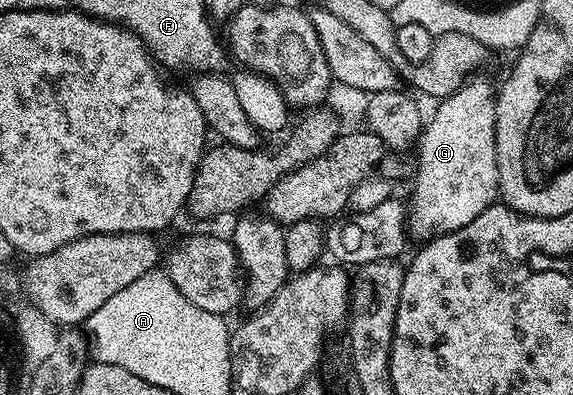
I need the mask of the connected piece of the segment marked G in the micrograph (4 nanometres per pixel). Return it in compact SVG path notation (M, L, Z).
M472 78L467 83L462 84L453 94L442 97L438 101L439 104L435 108L435 113L429 116L425 127L417 141L417 149L419 148L419 169L414 169L413 180L415 176L415 189L411 192L411 200L409 199L409 207L406 209L407 226L412 237L415 236L419 242L426 242L435 236L444 236L453 230L461 230L461 226L469 226L469 222L473 222L473 218L477 218L477 214L481 214L490 204L496 203L500 199L499 194L499 175L497 174L497 142L495 141L495 97L496 89L491 88L491 84L487 80L478 80Z

